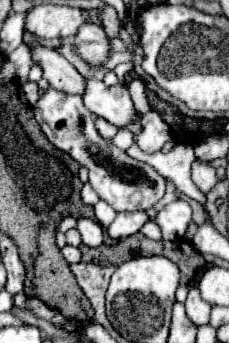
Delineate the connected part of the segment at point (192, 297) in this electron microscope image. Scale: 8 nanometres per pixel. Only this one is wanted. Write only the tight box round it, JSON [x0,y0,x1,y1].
[185,289,211,327]

